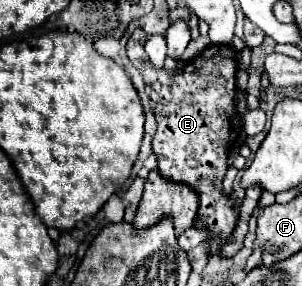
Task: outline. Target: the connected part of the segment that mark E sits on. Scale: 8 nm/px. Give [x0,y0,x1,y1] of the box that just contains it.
[128,27,240,251]

